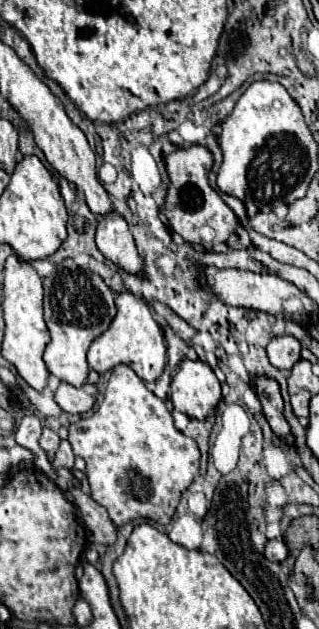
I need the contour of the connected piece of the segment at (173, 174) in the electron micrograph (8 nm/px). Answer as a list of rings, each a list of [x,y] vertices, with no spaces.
[[[191,145],[187,149],[177,149],[165,157],[165,169],[169,175],[169,187],[167,187],[167,197],[165,203],[161,205],[161,213],[167,217],[171,229],[179,233],[187,243],[191,245],[203,245],[201,239],[201,227],[209,225],[215,231],[213,245],[225,243],[227,237],[235,231],[237,227],[237,217],[235,213],[223,203],[223,199],[209,187],[207,175],[213,167],[213,155],[209,153],[207,147],[201,145]]]

